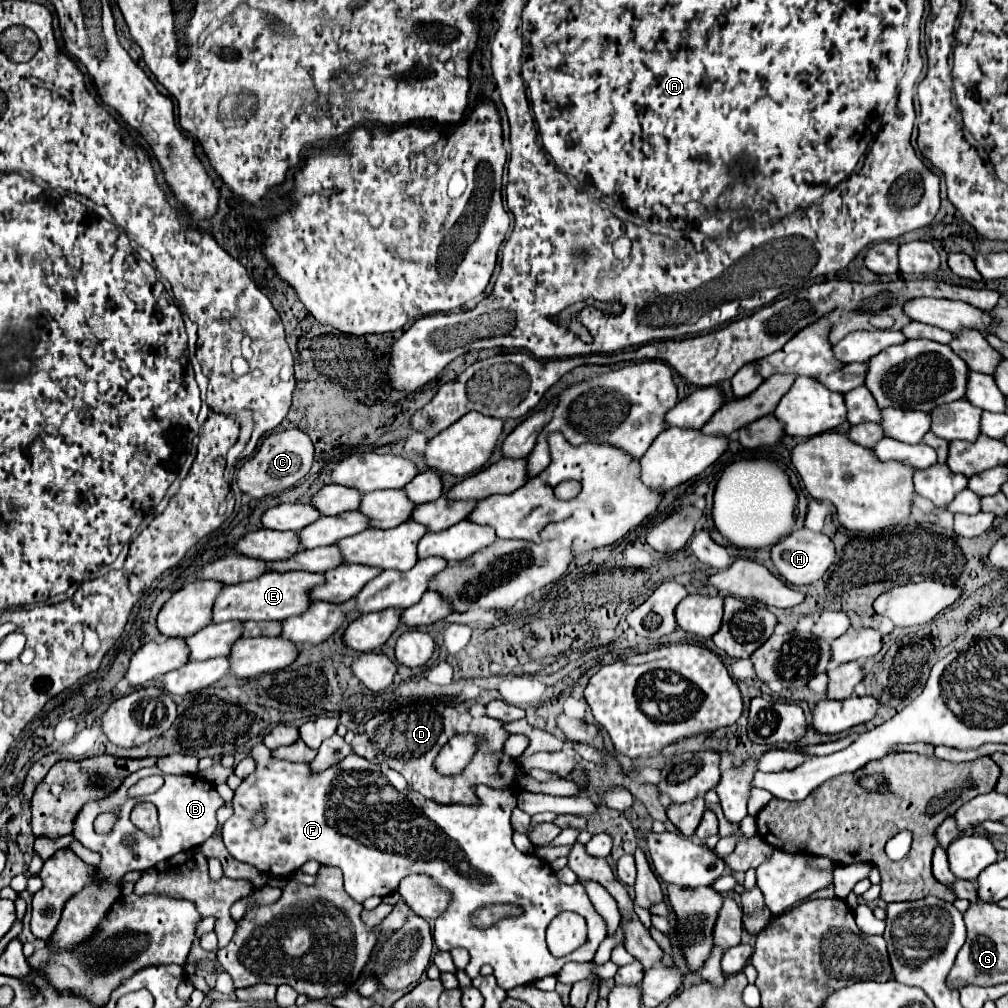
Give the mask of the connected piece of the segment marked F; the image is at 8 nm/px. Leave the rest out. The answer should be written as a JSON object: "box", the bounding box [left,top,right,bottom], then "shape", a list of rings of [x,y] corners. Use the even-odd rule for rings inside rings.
{"box":[222,743,606,991],"shape":[[[260,743],[252,749],[252,757],[258,767],[252,775],[248,775],[240,787],[234,791],[234,815],[224,823],[222,837],[230,855],[238,861],[244,861],[256,867],[260,873],[268,873],[274,877],[290,877],[298,871],[306,861],[316,859],[322,865],[336,865],[344,873],[346,893],[356,901],[364,903],[370,897],[386,897],[396,891],[402,877],[410,873],[428,873],[432,879],[452,891],[452,905],[434,921],[434,943],[440,951],[450,951],[454,947],[464,947],[470,951],[470,965],[466,965],[466,973],[470,979],[478,977],[480,967],[484,963],[494,967],[494,977],[498,985],[508,991],[518,985],[526,985],[538,981],[546,975],[558,975],[564,963],[568,961],[592,961],[598,945],[606,939],[606,921],[590,903],[584,887],[580,883],[564,885],[554,875],[552,867],[538,859],[532,853],[520,853],[512,843],[512,825],[510,815],[516,807],[516,791],[514,789],[492,789],[480,785],[478,803],[474,805],[440,805],[436,801],[424,799],[420,793],[408,789],[404,777],[388,765],[368,761],[358,755],[348,755],[336,769],[328,769],[320,773],[320,777],[308,777],[306,763],[290,763],[274,759],[272,753]],[[256,811],[266,813],[266,825],[254,827],[252,815]],[[488,905],[520,905],[524,909],[522,915],[504,917],[492,927],[478,929],[472,925],[470,917],[478,907]],[[562,911],[576,911],[588,923],[588,939],[582,947],[578,947],[572,955],[562,959],[550,955],[544,933],[550,921]]]}

